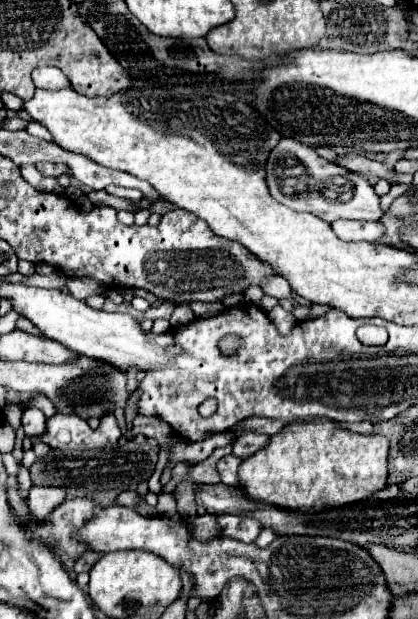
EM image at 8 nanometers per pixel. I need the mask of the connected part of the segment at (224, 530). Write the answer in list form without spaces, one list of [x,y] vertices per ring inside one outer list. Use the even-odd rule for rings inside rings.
[[[231,514],[217,518],[217,530],[221,536],[235,538],[235,540],[241,540],[247,544],[253,542],[261,532],[255,518],[241,518],[241,516],[231,516]]]

